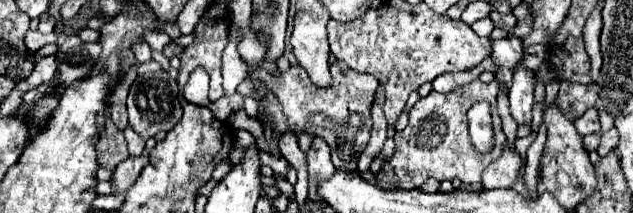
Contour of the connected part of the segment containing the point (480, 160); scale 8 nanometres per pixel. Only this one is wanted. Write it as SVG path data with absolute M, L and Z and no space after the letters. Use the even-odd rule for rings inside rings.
M477 79L445 95L429 93L413 105L409 111L409 125L403 131L395 133L393 139L395 155L377 173L377 185L381 189L415 189L429 177L435 177L437 181L451 181L453 177L459 177L463 183L479 183L483 169L501 157L507 141L501 131L501 119L497 115L497 81L481 83ZM479 101L487 101L493 115L495 147L487 155L481 155L473 149L467 131L467 109Z

